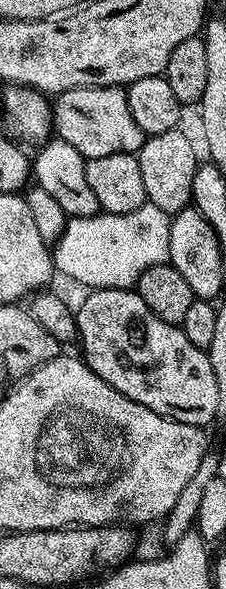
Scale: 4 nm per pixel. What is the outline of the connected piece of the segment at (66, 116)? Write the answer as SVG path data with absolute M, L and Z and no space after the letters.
M124 86L76 87L60 92L52 100L51 106L56 138L67 141L67 145L72 145L74 149L79 149L85 160L111 157L115 153L132 155L145 144L147 137L143 129L135 125L135 117L131 117Z

